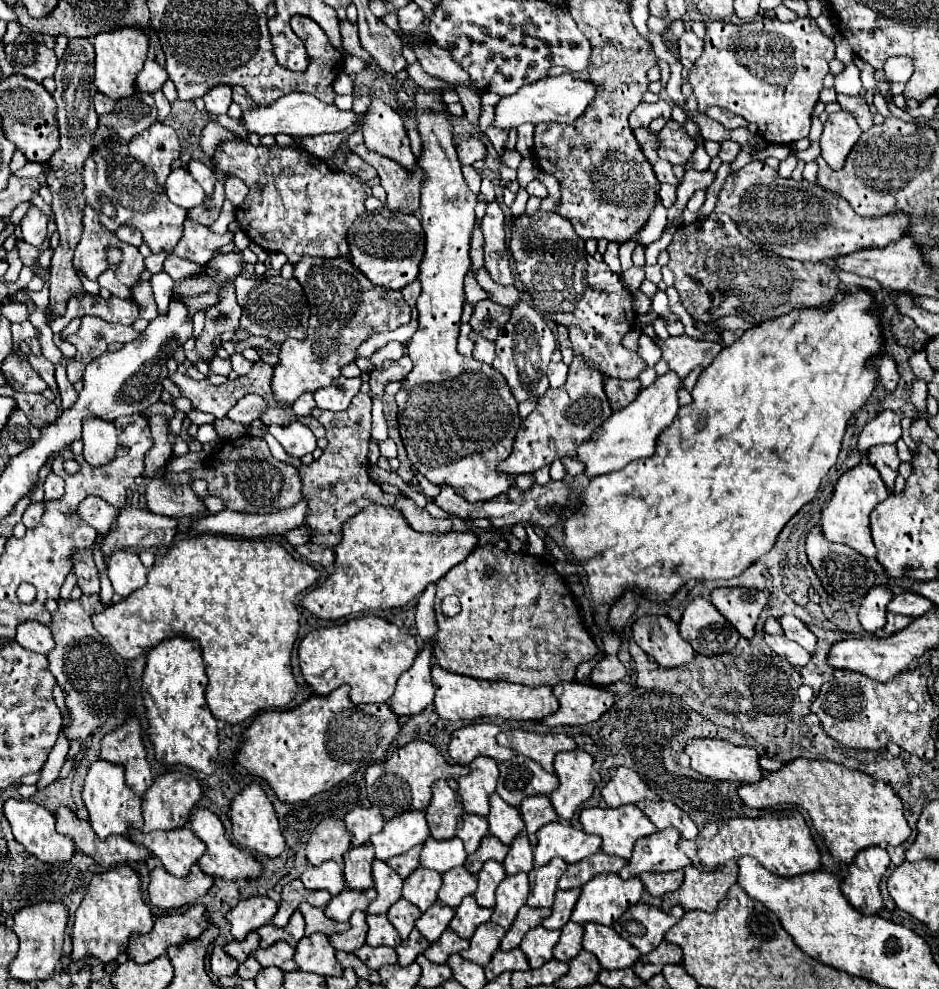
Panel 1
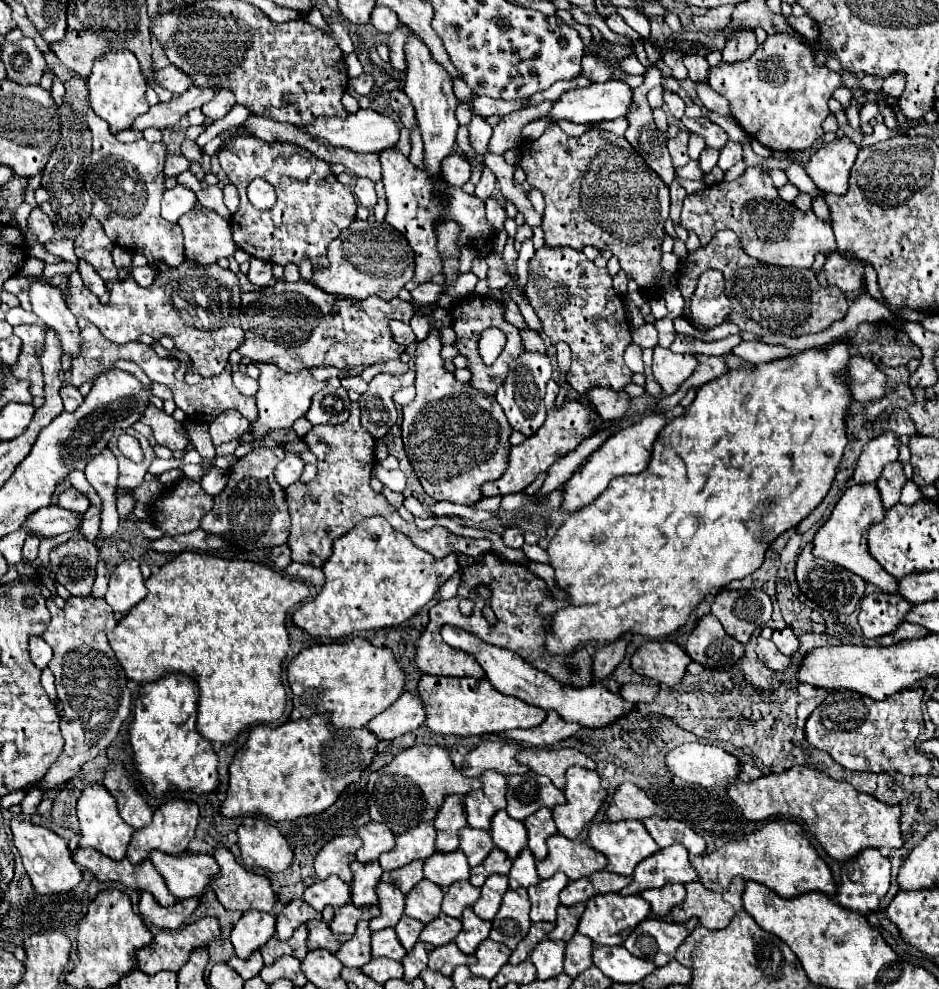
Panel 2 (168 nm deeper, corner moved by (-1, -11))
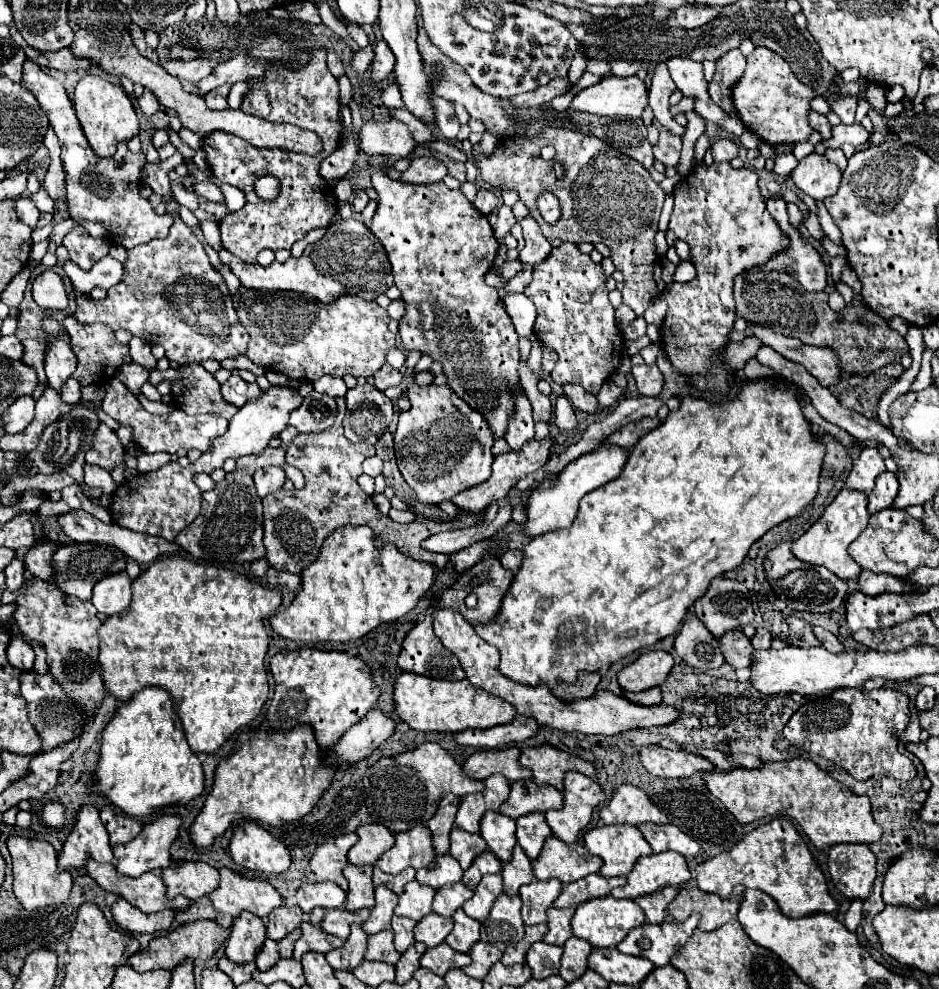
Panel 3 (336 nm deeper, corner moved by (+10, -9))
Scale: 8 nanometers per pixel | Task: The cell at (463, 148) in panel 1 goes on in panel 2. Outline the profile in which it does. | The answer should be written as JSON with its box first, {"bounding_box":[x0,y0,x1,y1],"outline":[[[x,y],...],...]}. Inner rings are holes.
{"bounding_box":[442,152,472,186],"outline":[[[454,152],[444,158],[444,162],[442,162],[444,182],[448,182],[452,186],[464,186],[470,180],[470,174],[472,174],[472,166],[468,164],[468,160],[462,154]]]}

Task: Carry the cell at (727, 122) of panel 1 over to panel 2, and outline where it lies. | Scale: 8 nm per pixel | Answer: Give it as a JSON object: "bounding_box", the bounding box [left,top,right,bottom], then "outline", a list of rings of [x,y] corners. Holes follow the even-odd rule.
{"bounding_box":[682,118,728,150],"outline":[[[682,118],[682,124],[690,132],[700,134],[706,140],[706,146],[710,146],[714,150],[722,150],[722,146],[726,146],[726,142],[728,142],[728,134],[718,124],[706,120],[706,118]]]}

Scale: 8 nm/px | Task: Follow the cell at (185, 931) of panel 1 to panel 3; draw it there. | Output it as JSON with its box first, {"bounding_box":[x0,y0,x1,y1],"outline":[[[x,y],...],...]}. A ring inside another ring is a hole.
{"bounding_box":[129,920,229,972],"outline":[[[197,920],[197,922],[185,924],[185,926],[179,926],[171,934],[153,938],[145,950],[139,950],[137,954],[133,954],[129,958],[129,964],[137,972],[149,972],[149,970],[159,970],[159,968],[173,970],[183,960],[197,960],[199,958],[199,960],[205,962],[205,960],[209,960],[225,944],[227,938],[229,938],[229,930],[221,928],[217,922]]]}

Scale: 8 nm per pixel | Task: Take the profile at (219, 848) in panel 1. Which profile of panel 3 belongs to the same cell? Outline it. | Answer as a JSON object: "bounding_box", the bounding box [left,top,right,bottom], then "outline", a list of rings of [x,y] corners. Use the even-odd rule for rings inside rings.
{"bounding_box":[211,868,283,918],"outline":[[[221,868],[221,884],[211,894],[211,902],[217,912],[237,918],[243,910],[267,918],[273,908],[283,906],[281,894],[265,880],[241,878],[229,868]]]}

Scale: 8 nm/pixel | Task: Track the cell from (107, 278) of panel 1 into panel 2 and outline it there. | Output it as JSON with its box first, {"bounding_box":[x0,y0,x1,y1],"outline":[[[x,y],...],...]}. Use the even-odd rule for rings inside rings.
{"bounding_box":[78,260,108,296],"outline":[[[80,260],[80,262],[78,262],[78,270],[80,270],[80,276],[82,276],[84,284],[86,284],[86,286],[96,294],[96,296],[102,296],[102,294],[108,292],[106,282],[104,282],[96,272],[94,272],[94,268],[92,268],[88,262]]]}

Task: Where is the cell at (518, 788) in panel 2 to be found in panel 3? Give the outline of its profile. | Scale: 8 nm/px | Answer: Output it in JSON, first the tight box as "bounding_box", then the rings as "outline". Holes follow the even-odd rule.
{"bounding_box":[499,780,563,818],"outline":[[[519,780],[511,784],[511,794],[505,804],[501,804],[499,812],[509,818],[519,818],[531,812],[547,812],[547,810],[563,808],[563,794],[553,786],[539,786],[533,780]]]}

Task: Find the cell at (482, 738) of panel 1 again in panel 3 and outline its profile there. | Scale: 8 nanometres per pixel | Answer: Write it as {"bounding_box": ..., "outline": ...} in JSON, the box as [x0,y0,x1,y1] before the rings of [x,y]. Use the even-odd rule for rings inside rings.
{"bounding_box":[463,746,531,782],"outline":[[[511,746],[505,750],[481,750],[469,756],[463,770],[473,780],[487,780],[487,776],[503,774],[509,782],[529,780],[531,772],[519,764],[519,748]]]}

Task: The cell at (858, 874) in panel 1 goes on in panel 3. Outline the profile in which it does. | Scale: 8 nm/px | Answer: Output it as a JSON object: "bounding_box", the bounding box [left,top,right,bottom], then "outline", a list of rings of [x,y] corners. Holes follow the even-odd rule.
{"bounding_box":[829,844,875,900],"outline":[[[867,844],[831,846],[829,874],[843,896],[865,900],[875,882],[875,854]]]}

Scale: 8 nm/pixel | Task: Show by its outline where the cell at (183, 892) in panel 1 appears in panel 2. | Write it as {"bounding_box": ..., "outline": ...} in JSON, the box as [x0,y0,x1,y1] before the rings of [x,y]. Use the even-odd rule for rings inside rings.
{"bounding_box":[138,892,200,930],"outline":[[[142,892],[138,908],[140,908],[140,914],[146,920],[150,920],[154,926],[176,930],[192,916],[198,904],[200,904],[200,898],[188,898],[188,900],[178,900],[174,906],[164,908],[164,906],[158,906],[158,902],[154,902],[152,894]]]}

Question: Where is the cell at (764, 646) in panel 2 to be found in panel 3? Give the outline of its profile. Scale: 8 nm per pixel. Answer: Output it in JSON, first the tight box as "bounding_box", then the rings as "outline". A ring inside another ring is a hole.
{"bounding_box":[717,628,753,668],"outline":[[[739,628],[727,632],[727,636],[721,636],[717,640],[719,640],[721,652],[725,656],[725,662],[729,666],[733,666],[733,668],[749,668],[753,646],[751,646],[749,638]]]}

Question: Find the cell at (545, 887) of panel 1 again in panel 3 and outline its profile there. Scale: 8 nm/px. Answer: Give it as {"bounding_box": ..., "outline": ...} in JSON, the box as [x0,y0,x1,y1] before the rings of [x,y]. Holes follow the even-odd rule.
{"bounding_box":[519,880,561,924],"outline":[[[547,880],[547,882],[531,882],[521,888],[519,896],[523,900],[523,922],[525,924],[541,924],[547,922],[547,908],[553,904],[553,900],[561,892],[559,880]]]}

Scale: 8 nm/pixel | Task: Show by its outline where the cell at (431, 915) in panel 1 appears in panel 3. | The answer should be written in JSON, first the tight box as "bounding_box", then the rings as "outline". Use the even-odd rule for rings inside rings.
{"bounding_box":[415,912,453,948],"outline":[[[431,912],[429,916],[425,916],[423,920],[417,922],[415,940],[423,942],[427,948],[439,946],[441,942],[445,942],[445,938],[451,934],[451,930],[453,930],[453,918],[443,918],[443,916]]]}

